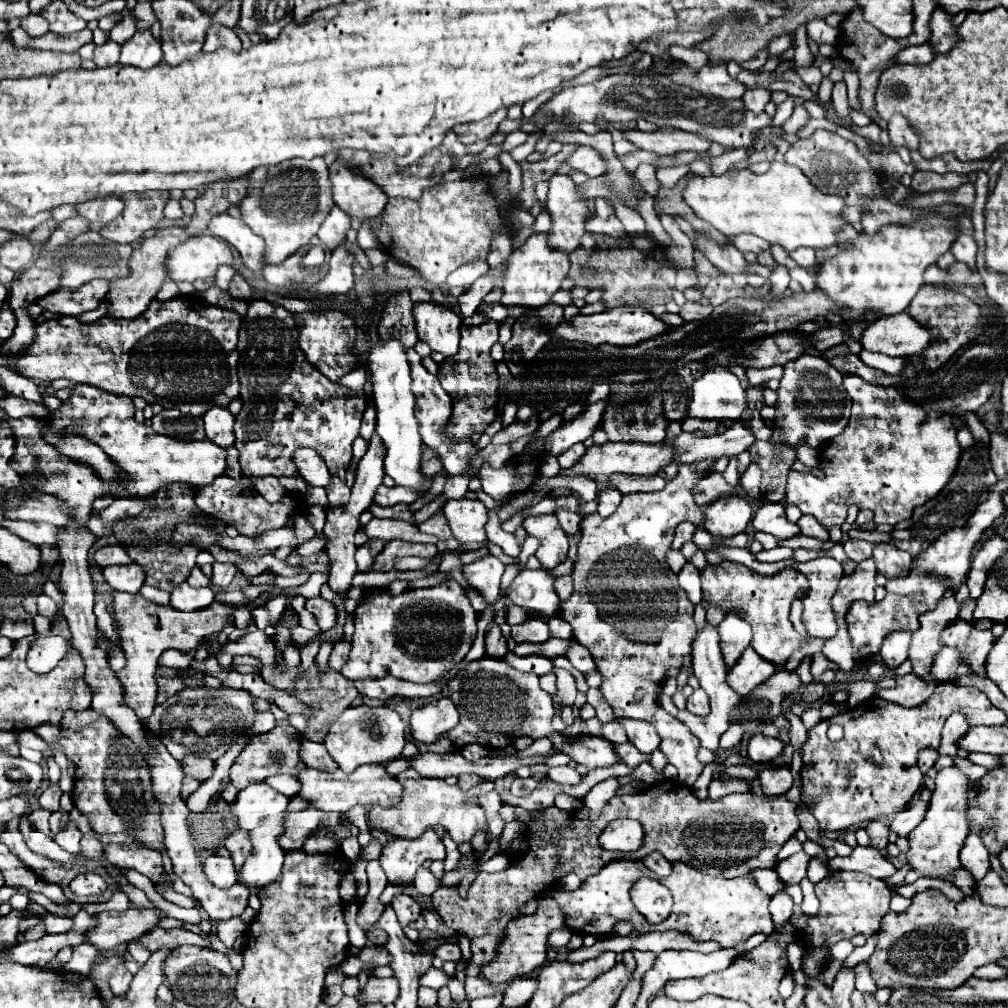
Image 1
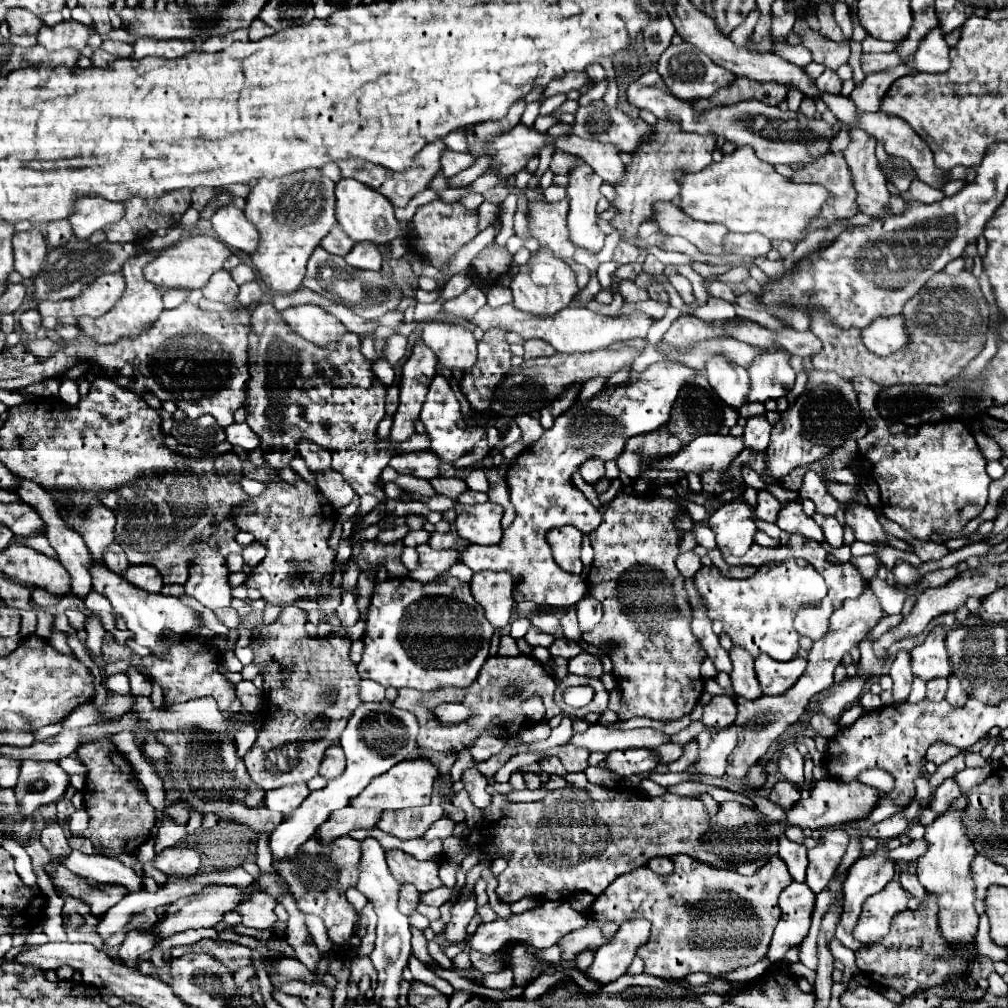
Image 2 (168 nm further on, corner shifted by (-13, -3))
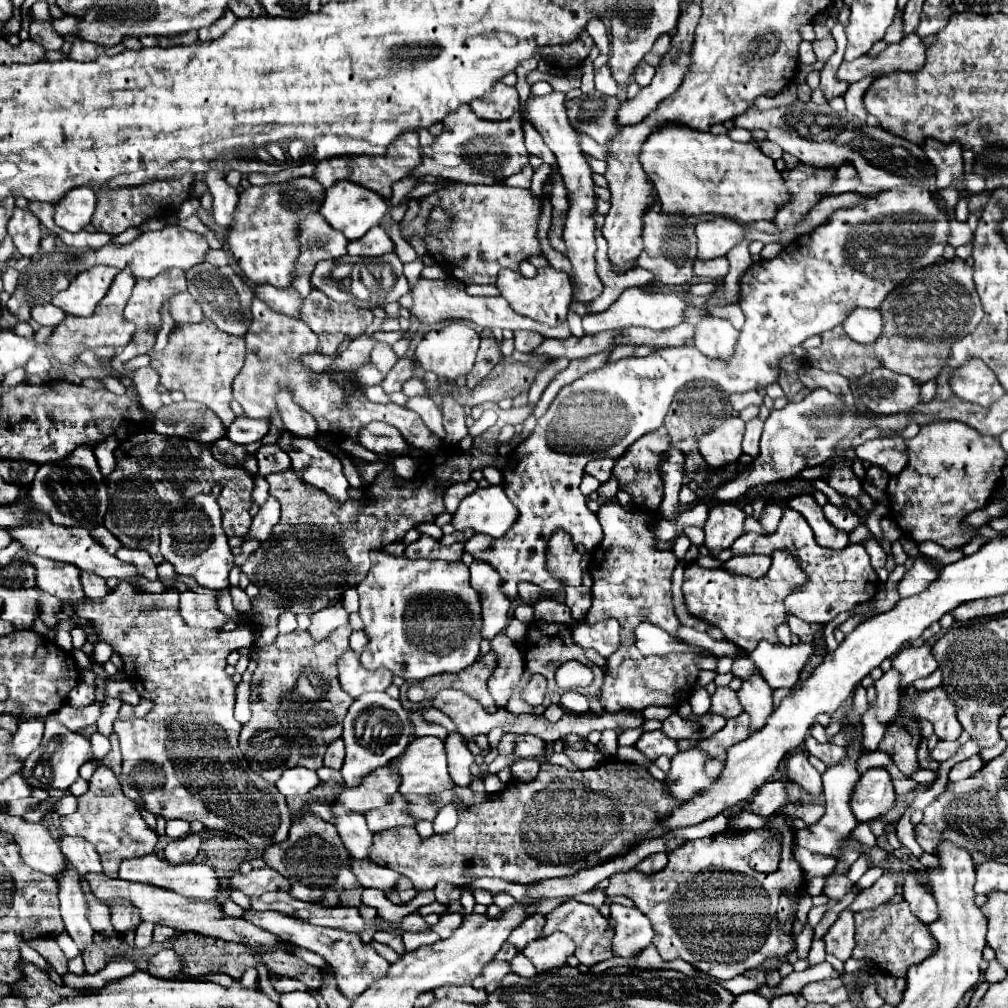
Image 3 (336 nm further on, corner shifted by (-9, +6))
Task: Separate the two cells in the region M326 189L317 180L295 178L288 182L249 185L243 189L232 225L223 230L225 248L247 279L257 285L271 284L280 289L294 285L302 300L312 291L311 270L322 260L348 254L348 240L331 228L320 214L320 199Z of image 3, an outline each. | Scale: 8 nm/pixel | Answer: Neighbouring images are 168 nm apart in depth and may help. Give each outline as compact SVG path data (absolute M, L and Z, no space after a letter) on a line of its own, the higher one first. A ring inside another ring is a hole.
M312 177L295 178L288 182L269 183L263 186L249 185L247 189L242 190L233 215L232 225L223 230L225 238L222 236L222 240L228 253L243 270L247 279L257 285L271 284L280 289L292 286L300 245L298 226L303 218L310 215L310 212L319 211L320 199L325 191L326 189Z
M310 212L298 226L299 254L292 285L302 300L312 291L311 270L322 260L339 259L348 254L348 240L331 228L320 212Z

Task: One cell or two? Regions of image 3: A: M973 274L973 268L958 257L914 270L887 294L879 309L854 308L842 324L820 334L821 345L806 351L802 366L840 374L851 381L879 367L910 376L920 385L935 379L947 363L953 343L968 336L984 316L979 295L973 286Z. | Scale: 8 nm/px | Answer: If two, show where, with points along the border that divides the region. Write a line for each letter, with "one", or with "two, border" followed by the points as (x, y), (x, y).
A: two, border (879, 309), (883, 322), (882, 330), (877, 338), (868, 343), (851, 340), (840, 325)

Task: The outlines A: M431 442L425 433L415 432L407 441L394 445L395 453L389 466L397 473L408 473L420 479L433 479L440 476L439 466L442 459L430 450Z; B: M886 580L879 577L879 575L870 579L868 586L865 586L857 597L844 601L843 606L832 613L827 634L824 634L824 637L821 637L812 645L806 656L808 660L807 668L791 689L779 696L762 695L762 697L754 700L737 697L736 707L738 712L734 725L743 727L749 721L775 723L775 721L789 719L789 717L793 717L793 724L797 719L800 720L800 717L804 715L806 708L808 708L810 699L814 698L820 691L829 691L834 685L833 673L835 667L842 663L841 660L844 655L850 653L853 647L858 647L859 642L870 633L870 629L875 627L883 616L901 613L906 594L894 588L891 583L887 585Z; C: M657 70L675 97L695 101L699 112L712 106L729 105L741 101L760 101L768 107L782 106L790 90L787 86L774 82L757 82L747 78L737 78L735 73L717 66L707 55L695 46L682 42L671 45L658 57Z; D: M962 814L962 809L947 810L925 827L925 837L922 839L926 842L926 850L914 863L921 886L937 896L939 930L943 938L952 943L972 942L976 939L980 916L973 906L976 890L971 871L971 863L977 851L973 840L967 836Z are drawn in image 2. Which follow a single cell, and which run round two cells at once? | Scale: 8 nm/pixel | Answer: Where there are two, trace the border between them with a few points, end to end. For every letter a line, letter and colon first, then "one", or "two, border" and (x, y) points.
A: two, border (429, 450), (412, 450), (396, 452)
B: two, border (868, 585), (878, 600), (886, 614)
C: two, border (738, 78), (731, 84), (719, 88), (709, 98), (701, 98), (695, 101)
D: one

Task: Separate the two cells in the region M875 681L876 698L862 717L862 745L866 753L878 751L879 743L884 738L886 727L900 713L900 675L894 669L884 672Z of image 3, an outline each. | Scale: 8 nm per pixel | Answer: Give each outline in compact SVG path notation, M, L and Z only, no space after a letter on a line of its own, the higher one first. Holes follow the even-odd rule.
M894 669L884 672L879 680L875 681L876 698L871 706L876 709L877 721L888 727L891 721L900 713L900 675Z
M872 706L868 707L866 713L862 717L863 722L863 740L862 745L866 753L878 751L879 743L884 738L886 727L877 721L876 709Z

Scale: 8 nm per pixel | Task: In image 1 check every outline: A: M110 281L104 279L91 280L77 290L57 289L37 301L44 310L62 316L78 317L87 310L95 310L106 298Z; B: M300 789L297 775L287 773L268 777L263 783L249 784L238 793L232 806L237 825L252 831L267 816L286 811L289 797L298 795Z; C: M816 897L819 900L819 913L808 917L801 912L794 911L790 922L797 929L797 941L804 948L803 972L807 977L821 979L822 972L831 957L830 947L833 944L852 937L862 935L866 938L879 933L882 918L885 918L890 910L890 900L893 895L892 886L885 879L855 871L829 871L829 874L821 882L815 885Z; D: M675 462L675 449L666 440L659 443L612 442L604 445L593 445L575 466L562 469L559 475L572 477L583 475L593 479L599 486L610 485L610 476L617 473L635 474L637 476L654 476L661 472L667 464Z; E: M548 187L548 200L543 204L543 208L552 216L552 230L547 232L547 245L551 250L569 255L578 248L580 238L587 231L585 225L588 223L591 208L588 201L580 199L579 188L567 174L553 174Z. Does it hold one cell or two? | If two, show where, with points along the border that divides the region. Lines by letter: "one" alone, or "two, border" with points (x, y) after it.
A: one
B: two, border (263, 782), (276, 789), (289, 796)
C: one
D: one
E: one

